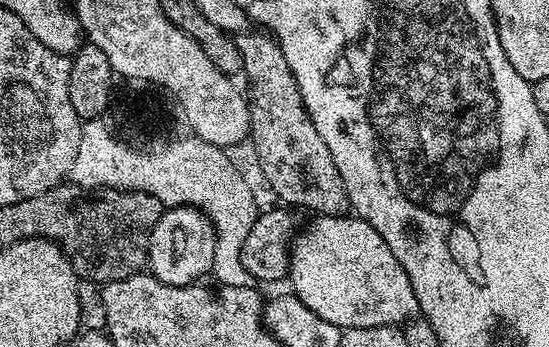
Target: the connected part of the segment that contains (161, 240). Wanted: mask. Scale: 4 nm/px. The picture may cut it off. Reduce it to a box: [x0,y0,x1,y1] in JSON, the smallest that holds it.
[146,205,216,285]

